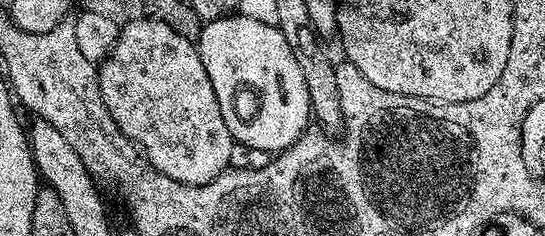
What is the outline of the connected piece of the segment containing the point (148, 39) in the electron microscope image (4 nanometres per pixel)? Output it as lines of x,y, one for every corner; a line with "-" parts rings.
148,17
133,19
122,26
113,51
99,67
99,89
101,99
107,105
115,125
132,143
141,148
149,164
159,173
192,187
207,185
215,181
224,171
230,170
235,140
223,121
219,109
219,97
211,89
211,77
203,69
194,40
179,37
175,29

